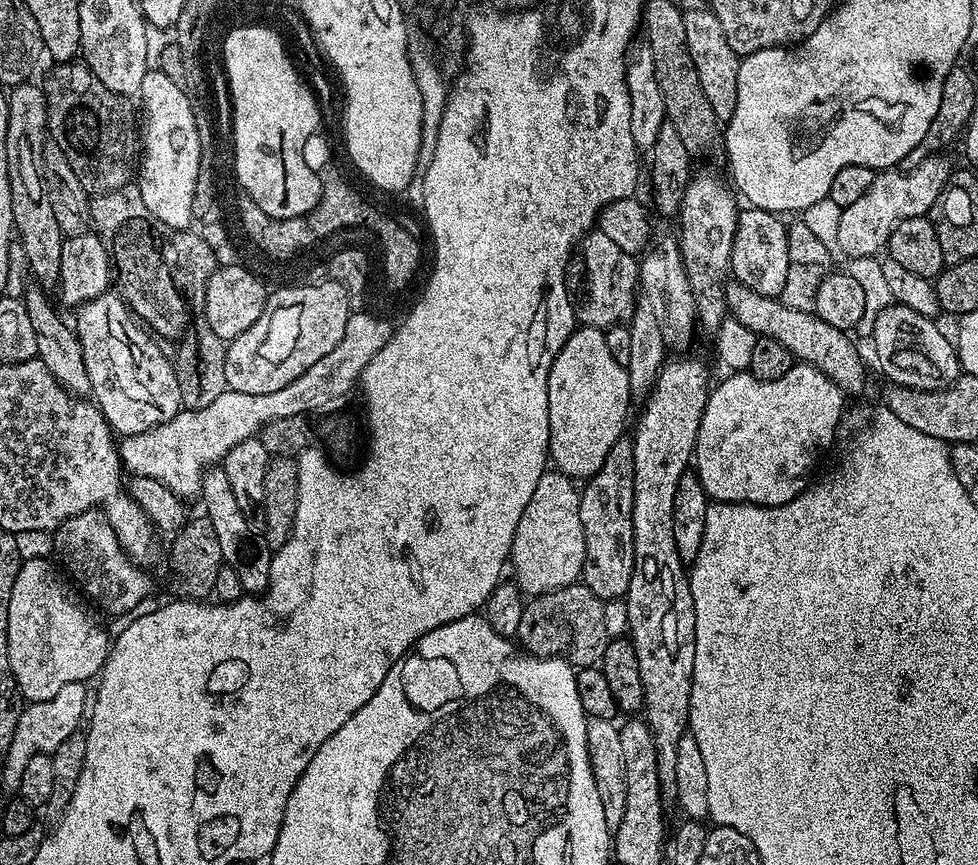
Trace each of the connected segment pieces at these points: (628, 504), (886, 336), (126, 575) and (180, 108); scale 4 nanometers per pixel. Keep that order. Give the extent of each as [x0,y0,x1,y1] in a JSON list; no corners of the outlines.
[[580,438,634,600],[870,302,962,392],[52,510,153,617],[138,70,200,230]]

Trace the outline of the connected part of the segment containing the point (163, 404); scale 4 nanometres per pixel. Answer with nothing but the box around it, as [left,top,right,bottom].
[74,290,182,437]

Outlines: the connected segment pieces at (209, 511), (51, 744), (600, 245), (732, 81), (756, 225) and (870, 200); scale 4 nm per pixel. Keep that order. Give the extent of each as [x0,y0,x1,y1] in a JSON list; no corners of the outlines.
[[200,466,273,596],[2,681,90,790],[578,230,640,328],[684,6,741,122],[731,206,790,297],[834,155,954,257]]

